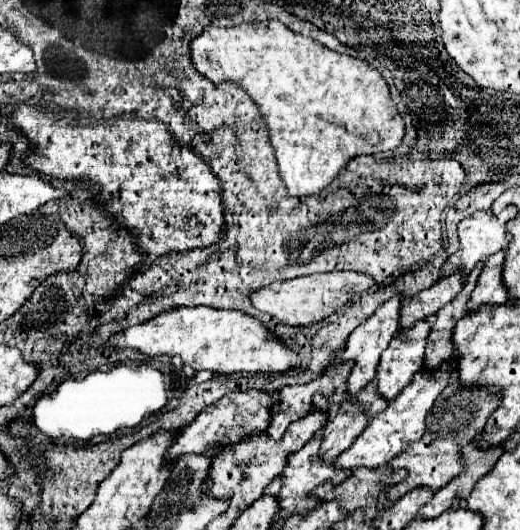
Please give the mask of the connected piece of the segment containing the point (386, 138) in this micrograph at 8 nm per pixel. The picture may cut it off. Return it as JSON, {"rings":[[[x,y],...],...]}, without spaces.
{"rings":[[[280,21],[242,23],[236,27],[206,27],[192,41],[192,63],[212,83],[236,81],[258,103],[276,151],[280,177],[290,195],[314,195],[328,187],[334,177],[358,155],[392,151],[406,133],[404,121],[390,99],[384,77],[364,59],[340,55],[322,43],[290,31]]]}

